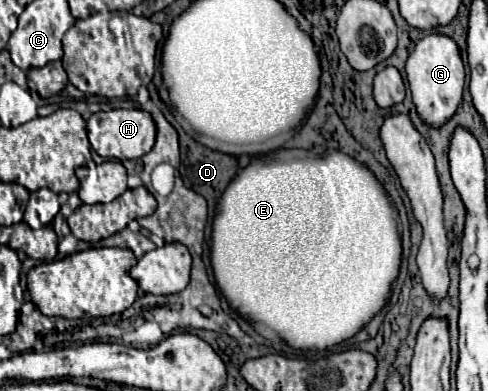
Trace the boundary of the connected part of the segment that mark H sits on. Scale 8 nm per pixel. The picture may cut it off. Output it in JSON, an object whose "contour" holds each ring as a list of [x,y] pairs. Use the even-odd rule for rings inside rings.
{"contour":[[[113,109],[113,111],[99,111],[93,113],[87,121],[87,135],[91,147],[103,159],[139,159],[151,151],[155,145],[155,123],[147,111],[141,109]]]}

